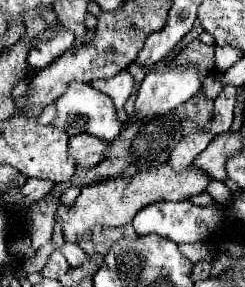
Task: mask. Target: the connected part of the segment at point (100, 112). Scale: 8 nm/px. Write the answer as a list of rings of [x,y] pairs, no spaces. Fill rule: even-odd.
[[[72,82],[68,90],[56,100],[56,110],[58,110],[58,118],[54,120],[54,126],[66,130],[70,136],[92,134],[104,142],[110,142],[110,140],[116,140],[124,128],[124,124],[116,116],[112,100],[108,100],[106,94],[100,94],[98,90],[94,90],[90,84]]]

